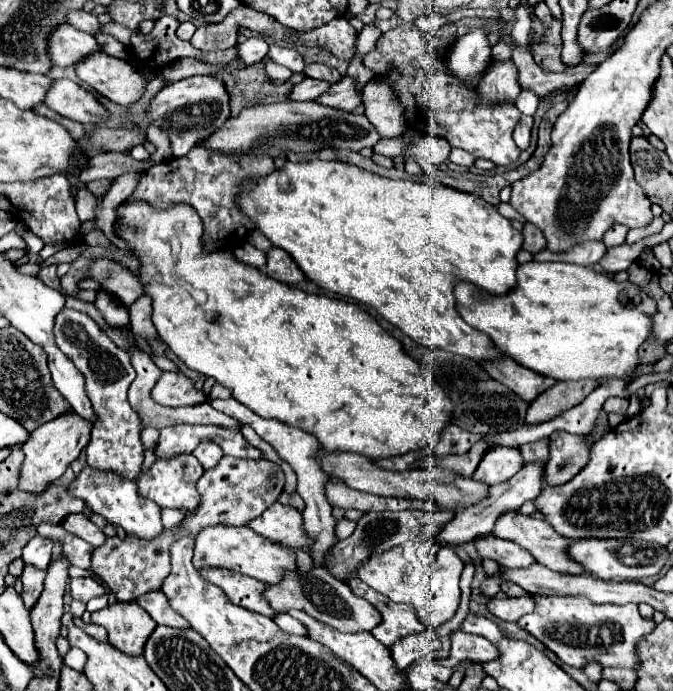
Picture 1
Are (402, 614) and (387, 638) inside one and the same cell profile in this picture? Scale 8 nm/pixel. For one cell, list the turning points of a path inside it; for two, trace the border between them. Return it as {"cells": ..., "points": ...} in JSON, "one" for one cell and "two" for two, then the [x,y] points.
{"cells":"one","points":[[393,622],[391,637]]}

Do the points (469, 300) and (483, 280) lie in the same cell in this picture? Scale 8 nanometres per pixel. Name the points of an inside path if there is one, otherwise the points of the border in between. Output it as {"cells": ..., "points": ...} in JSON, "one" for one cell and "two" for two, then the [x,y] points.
{"cells":"two","points":[[488,335],[473,329],[461,317],[454,294],[455,287],[461,281],[471,282],[481,295],[506,295],[517,286],[516,272],[520,265]]}

